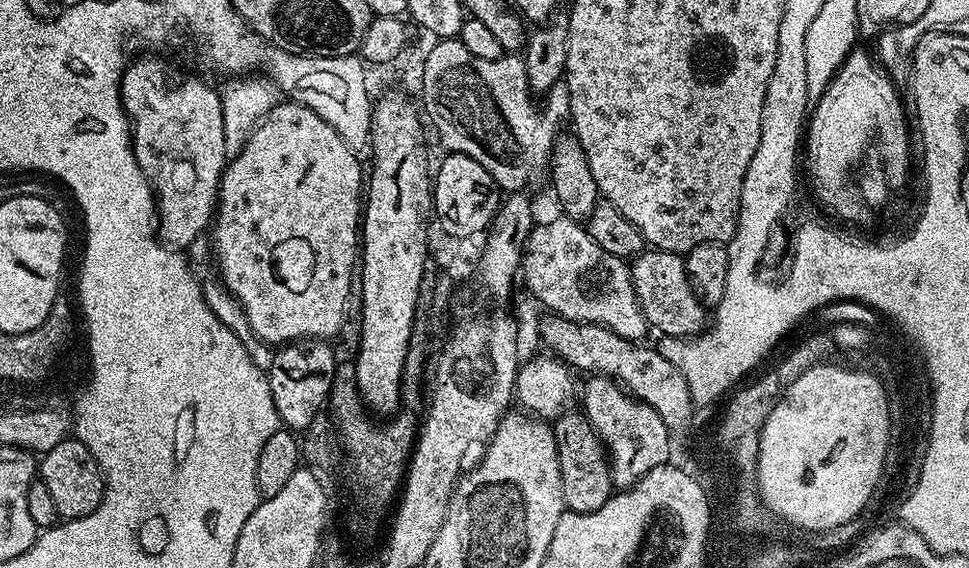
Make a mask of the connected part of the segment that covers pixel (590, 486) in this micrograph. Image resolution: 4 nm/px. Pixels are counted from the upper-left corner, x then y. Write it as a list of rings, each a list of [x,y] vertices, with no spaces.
[[[569,410],[555,421],[556,449],[562,470],[562,494],[564,506],[570,512],[598,510],[614,494],[612,466],[608,462],[608,450],[600,435],[592,429],[592,423],[580,410]]]

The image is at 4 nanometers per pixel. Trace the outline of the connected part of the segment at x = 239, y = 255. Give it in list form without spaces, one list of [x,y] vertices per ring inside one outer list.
[[[295,102],[277,103],[276,107],[270,110],[268,117],[260,123],[258,130],[254,130],[250,142],[246,142],[246,146],[238,155],[229,159],[224,177],[220,180],[220,194],[214,213],[214,223],[210,228],[210,237],[212,236],[212,244],[216,247],[216,260],[220,263],[219,279],[223,280],[224,285],[232,291],[232,300],[240,303],[247,327],[251,328],[252,333],[265,344],[280,346],[285,342],[310,339],[327,341],[340,331],[344,319],[346,294],[350,291],[351,271],[358,265],[358,233],[362,228],[360,159],[354,149],[336,133],[334,126],[330,126],[330,122],[318,118],[314,110]]]

